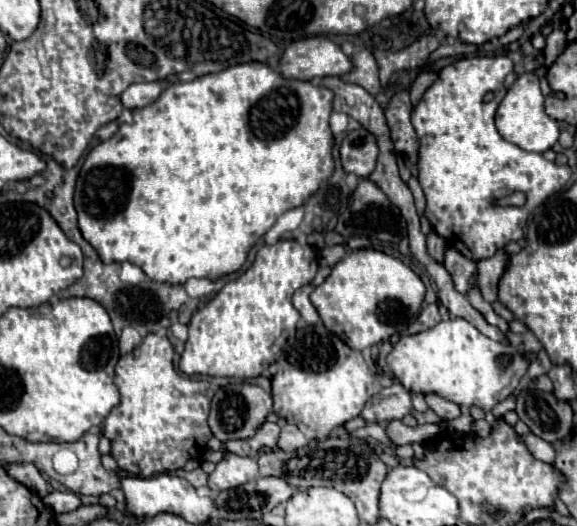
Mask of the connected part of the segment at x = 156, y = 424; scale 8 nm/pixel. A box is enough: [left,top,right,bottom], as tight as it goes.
[103,334,213,476]

